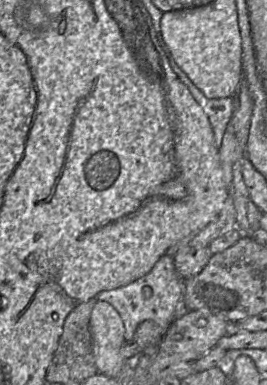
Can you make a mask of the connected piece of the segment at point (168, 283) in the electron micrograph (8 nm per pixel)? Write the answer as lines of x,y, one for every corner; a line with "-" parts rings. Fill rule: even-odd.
164,255
152,270
140,279
117,289
102,291
96,300
111,304
119,313
125,328
125,340
132,341
137,327
145,321
152,321
168,330
181,311
185,294
185,280
177,273
174,256

